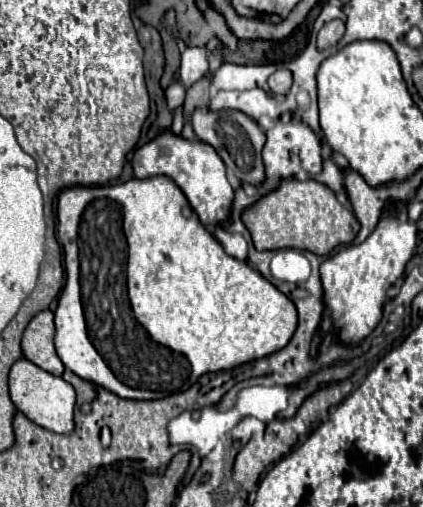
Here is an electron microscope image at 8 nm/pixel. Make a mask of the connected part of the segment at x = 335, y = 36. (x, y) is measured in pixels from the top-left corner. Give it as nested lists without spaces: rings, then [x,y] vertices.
[[[334,19],[334,21],[330,21],[328,25],[324,25],[322,31],[318,33],[318,47],[320,47],[320,49],[326,49],[328,45],[332,45],[330,41],[338,43],[338,39],[340,39],[342,33],[344,33],[344,29],[346,29],[346,23],[344,23],[342,19]]]

